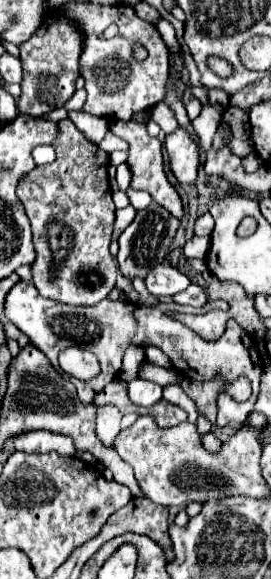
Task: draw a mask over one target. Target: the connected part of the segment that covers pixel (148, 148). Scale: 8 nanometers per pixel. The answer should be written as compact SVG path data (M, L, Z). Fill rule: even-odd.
M116 119L110 121L110 131L118 137L122 137L124 141L128 141L130 145L130 157L128 157L128 165L132 169L132 187L134 189L144 189L152 195L152 199L156 203L160 203L162 207L166 207L174 217L182 217L184 215L184 207L182 207L182 199L178 195L178 191L170 185L170 181L166 179L164 173L164 163L162 163L162 143L156 137L150 137L146 131L146 123L138 123L138 121L128 121L128 123L118 123Z

